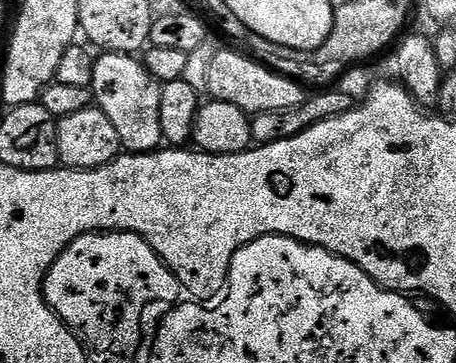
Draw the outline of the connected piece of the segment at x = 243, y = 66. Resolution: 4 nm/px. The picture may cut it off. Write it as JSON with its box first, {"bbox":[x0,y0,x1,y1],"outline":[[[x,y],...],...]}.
{"bbox":[206,47,308,115],"outline":[[[225,47],[219,48],[216,59],[212,59],[212,71],[208,71],[206,87],[213,100],[232,103],[251,115],[264,111],[284,111],[284,107],[296,107],[304,103],[308,96],[307,90],[299,82],[283,77],[281,73],[273,73],[261,60],[253,61]]]}

